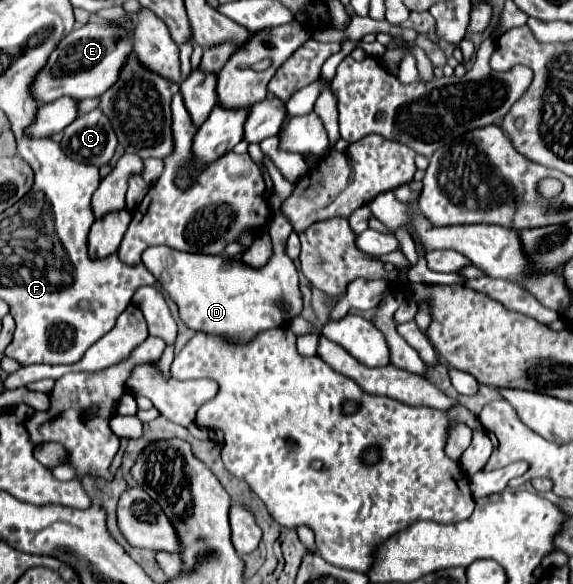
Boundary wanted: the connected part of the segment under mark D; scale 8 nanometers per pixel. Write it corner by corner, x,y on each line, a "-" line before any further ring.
276,213
270,229
274,253
260,269
248,267
242,261
224,259
224,255
184,253
172,247
148,247
142,253
142,263
178,305
180,319
188,329
216,335
236,345
246,345
258,333
286,327
294,317
302,313
298,271
286,253
286,241
290,233
292,227
286,217

